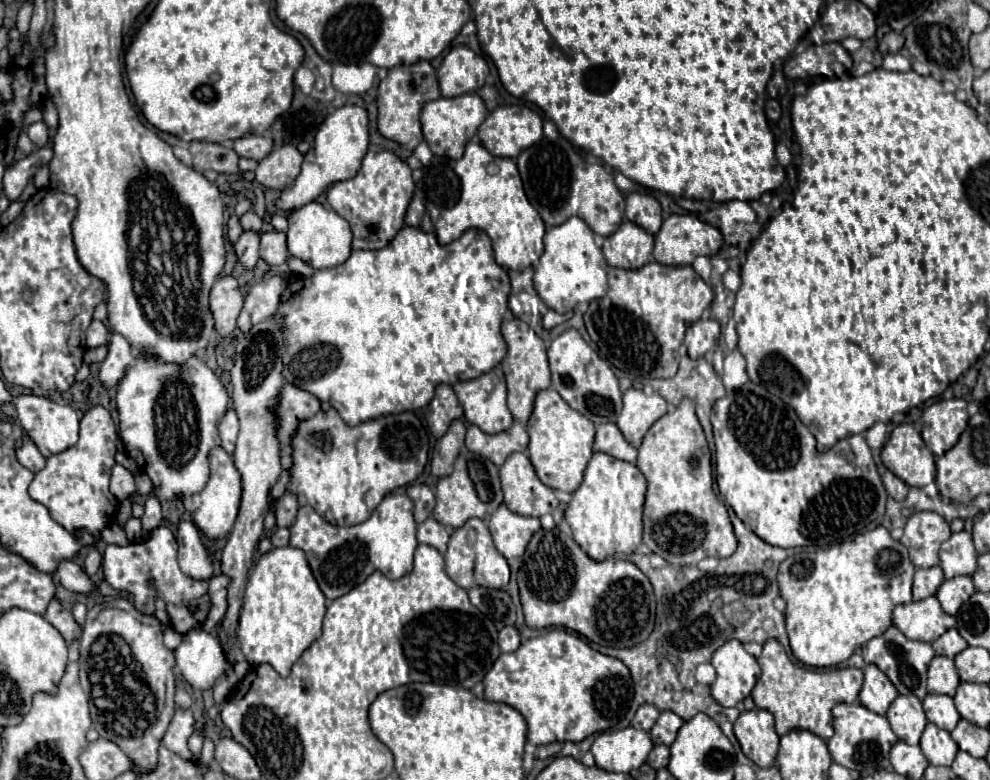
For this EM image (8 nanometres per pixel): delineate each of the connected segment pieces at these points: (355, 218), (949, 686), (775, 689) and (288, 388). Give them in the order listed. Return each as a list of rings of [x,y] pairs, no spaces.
[[[368,151],[358,175],[334,183],[328,189],[326,199],[330,207],[350,223],[354,233],[354,249],[382,249],[404,227],[404,215],[414,195],[414,187],[416,185],[412,181],[412,169],[404,159],[400,159],[392,151]]]
[[[934,657],[928,665],[928,693],[954,697],[958,685],[960,685],[960,679],[958,679],[954,659]]]
[[[768,639],[764,643],[764,651],[758,657],[758,663],[762,667],[762,677],[752,689],[752,699],[756,695],[756,707],[766,709],[774,715],[778,735],[784,735],[792,729],[806,729],[822,739],[830,739],[834,735],[832,707],[836,703],[854,703],[864,683],[864,671],[858,667],[808,669],[794,665],[776,639]]]
[[[286,383],[282,389],[282,399],[280,399],[280,407],[278,407],[278,417],[280,417],[280,429],[278,429],[278,437],[280,437],[280,453],[282,453],[282,477],[280,481],[274,485],[272,489],[272,507],[270,513],[266,515],[266,529],[274,529],[276,527],[276,513],[274,513],[274,505],[276,501],[286,493],[286,485],[288,485],[288,467],[292,465],[292,447],[290,447],[290,437],[296,431],[296,425],[304,419],[304,417],[312,417],[312,413],[320,411],[320,401],[304,391],[298,389],[292,383]]]

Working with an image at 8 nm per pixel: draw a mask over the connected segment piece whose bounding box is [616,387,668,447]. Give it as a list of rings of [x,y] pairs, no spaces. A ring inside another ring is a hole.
[[[630,387],[624,393],[624,409],[616,421],[626,441],[634,447],[640,447],[646,431],[668,411],[668,403],[662,395],[646,395],[640,389]]]

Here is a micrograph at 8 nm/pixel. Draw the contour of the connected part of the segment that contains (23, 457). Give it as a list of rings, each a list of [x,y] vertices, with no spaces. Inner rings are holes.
[[[26,433],[22,435],[20,443],[22,443],[22,445],[16,449],[18,461],[20,461],[26,469],[30,469],[32,473],[38,473],[38,471],[46,465],[46,459],[42,457],[42,453],[36,449],[36,445],[32,443],[32,439],[30,439]]]

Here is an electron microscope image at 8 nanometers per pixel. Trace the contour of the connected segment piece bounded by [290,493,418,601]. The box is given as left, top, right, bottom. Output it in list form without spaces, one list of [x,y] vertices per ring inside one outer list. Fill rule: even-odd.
[[[390,493],[382,499],[382,503],[376,507],[376,511],[372,513],[372,517],[368,521],[352,525],[352,527],[330,525],[312,507],[300,507],[298,519],[290,527],[290,545],[300,547],[308,555],[312,573],[314,573],[320,589],[324,591],[326,599],[332,601],[336,597],[342,597],[344,593],[348,593],[356,585],[360,585],[374,571],[382,571],[386,577],[392,577],[392,579],[400,579],[400,577],[408,575],[412,571],[412,557],[414,557],[416,547],[418,547],[416,527],[418,527],[418,523],[414,519],[412,499],[406,493]]]

